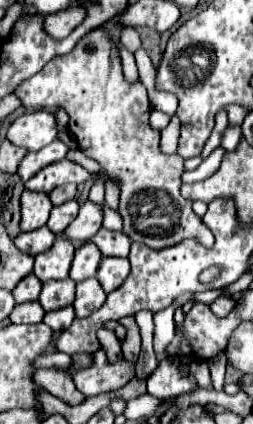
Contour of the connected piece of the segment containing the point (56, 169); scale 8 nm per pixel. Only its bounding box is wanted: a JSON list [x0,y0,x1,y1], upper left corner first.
[25,160,93,194]

